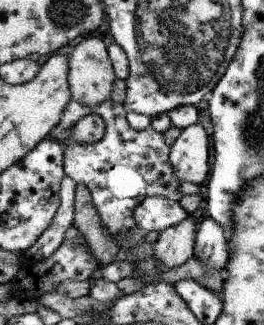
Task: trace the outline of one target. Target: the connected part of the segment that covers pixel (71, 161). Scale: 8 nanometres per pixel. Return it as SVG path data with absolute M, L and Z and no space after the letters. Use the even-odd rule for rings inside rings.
M112 98L96 109L71 100L58 126L50 132L66 146L65 174L89 189L102 228L117 244L121 244L119 241L123 241L138 226L135 212L143 200L163 197L179 203L185 196L179 191L181 181L175 176L174 167L170 163L170 146L166 143L164 133L157 132L151 126L139 131L129 123L126 115L125 106ZM89 113L97 113L104 120L106 130L103 138L93 144L73 141L70 128Z

